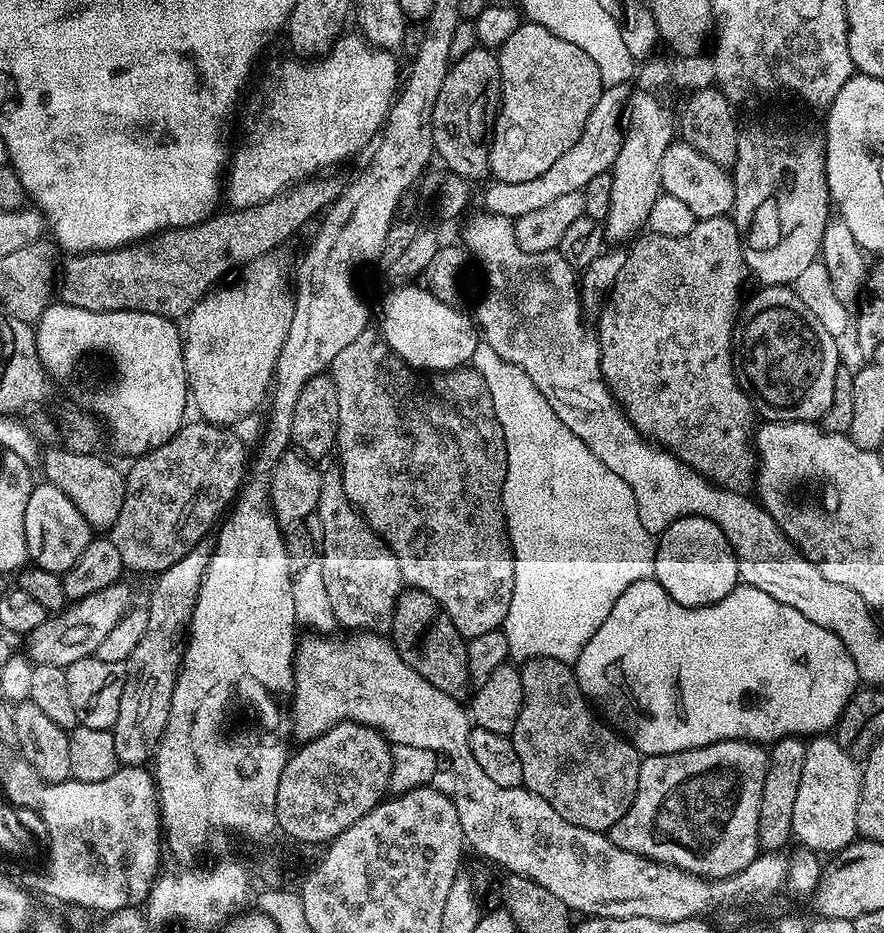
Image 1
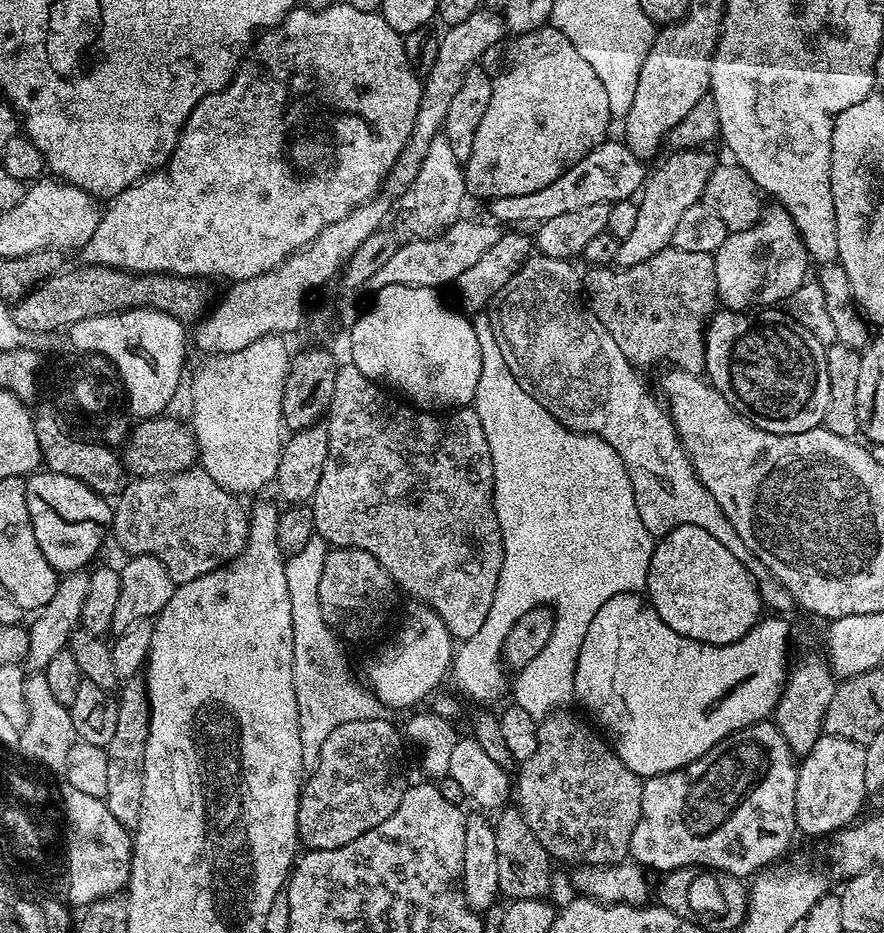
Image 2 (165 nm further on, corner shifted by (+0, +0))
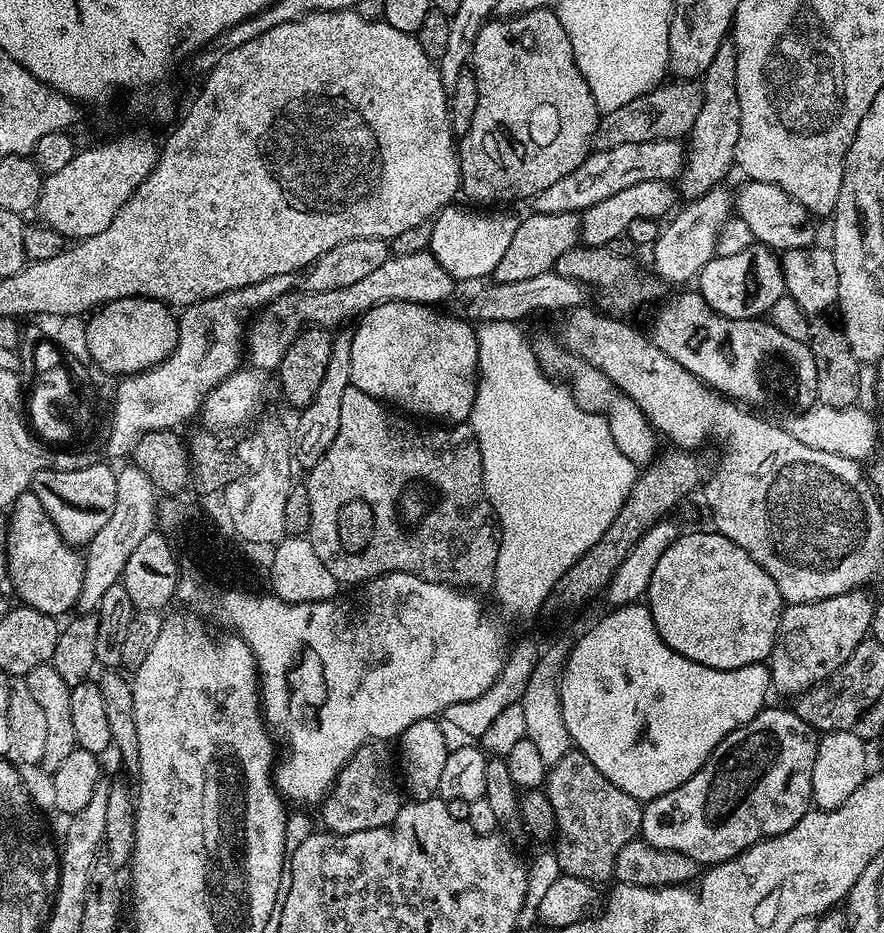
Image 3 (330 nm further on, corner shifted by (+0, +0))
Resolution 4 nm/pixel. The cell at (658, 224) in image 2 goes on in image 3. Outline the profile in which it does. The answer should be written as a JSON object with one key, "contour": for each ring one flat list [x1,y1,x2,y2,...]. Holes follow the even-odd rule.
{"contour":[[726,42,714,54,714,62,706,66,702,77,704,101,698,118,694,118,694,126,690,139,686,144,686,159,680,170,678,183,680,192,689,201,705,196,711,188,719,188,725,183,728,171,733,171,740,133,742,106,738,106,738,86,736,85,736,48]]}

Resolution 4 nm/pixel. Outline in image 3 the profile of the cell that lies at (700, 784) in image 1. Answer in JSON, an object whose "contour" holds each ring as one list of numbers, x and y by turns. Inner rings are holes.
{"contour":[[772,706,764,707,753,720,738,726,730,734,726,734,726,738,722,738,722,742,718,742,718,746,714,746,714,750,708,755,704,765,689,780,682,782,682,786,647,801,643,805,644,813,640,823,640,836,646,842,650,842,650,846,658,846,662,850,678,850,678,854,686,854,690,858,694,858,696,863,701,866,721,864,727,860,733,860,735,856,741,856,745,850,754,847,760,840,766,840,769,836,777,836,786,830,790,830,810,811,810,805,812,804,812,771,814,770,817,743,817,733,813,732,806,722,802,722,802,718,798,718,795,711,788,709,787,712,784,708,772,708]]}

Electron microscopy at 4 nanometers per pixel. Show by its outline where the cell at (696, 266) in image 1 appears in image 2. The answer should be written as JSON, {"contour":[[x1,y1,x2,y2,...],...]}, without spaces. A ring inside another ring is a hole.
{"contour":[[669,246,629,268,617,270,612,266,592,266,587,270,588,276,586,272,582,284,586,303,596,315,596,320,610,330,610,338,618,342,622,354,626,354,632,365,645,370,651,364,660,364,665,360,668,366,680,368,683,372,704,372,706,318,711,317,718,308,716,257,713,253,678,250]]}

